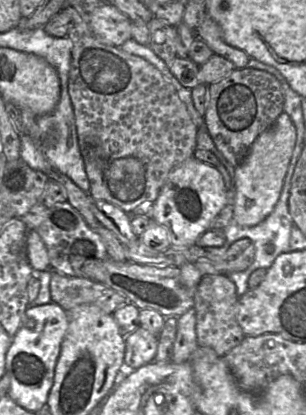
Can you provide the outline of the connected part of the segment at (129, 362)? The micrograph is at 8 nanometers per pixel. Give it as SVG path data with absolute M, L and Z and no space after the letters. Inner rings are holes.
M141 326L125 336L124 374L155 360L159 337Z

